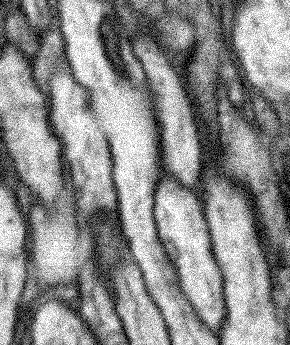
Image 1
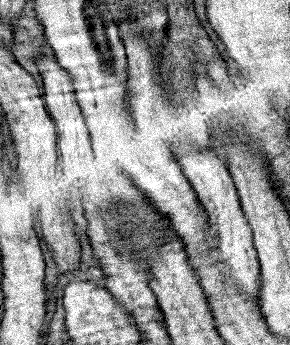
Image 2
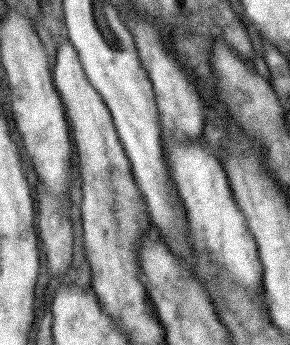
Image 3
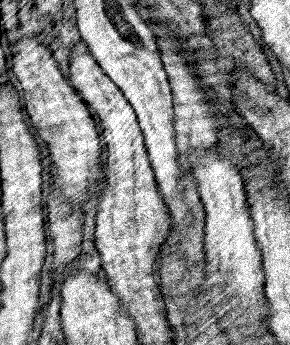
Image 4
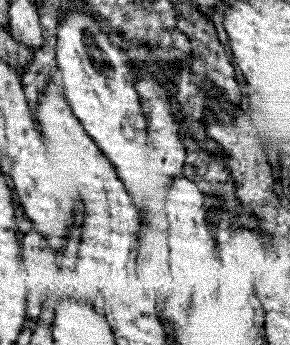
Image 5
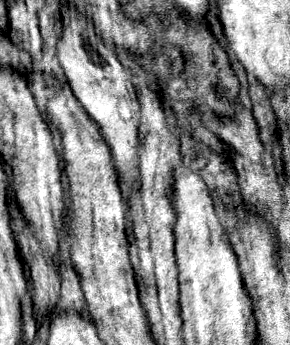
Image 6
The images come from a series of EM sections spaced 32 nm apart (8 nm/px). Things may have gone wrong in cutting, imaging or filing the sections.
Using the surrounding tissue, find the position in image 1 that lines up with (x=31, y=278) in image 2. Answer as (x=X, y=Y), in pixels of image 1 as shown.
(x=5, y=300)

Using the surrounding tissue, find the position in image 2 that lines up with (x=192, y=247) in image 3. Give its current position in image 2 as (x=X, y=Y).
(x=207, y=256)

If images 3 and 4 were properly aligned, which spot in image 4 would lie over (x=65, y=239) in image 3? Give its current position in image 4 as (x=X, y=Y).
(x=75, y=226)

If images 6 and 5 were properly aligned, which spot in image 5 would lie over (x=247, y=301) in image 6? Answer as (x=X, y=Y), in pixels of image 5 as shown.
(x=258, y=310)

